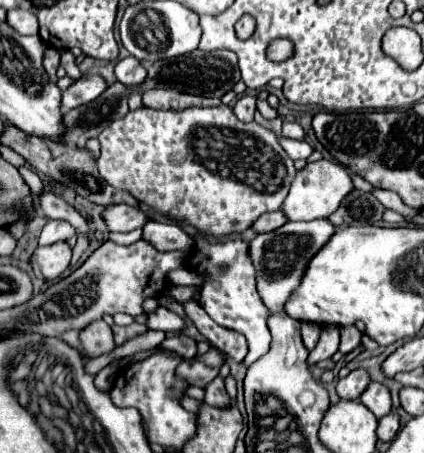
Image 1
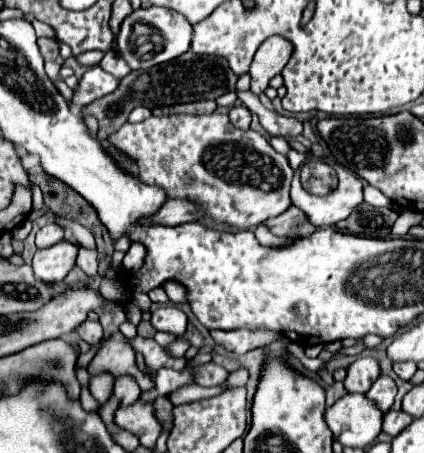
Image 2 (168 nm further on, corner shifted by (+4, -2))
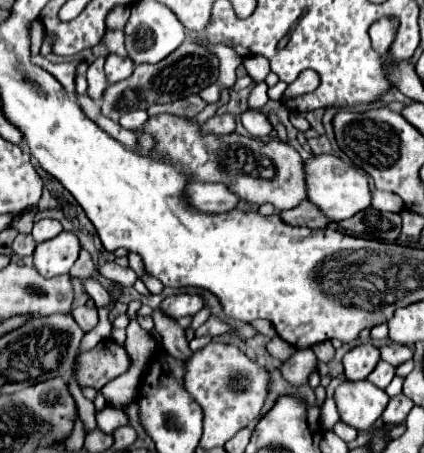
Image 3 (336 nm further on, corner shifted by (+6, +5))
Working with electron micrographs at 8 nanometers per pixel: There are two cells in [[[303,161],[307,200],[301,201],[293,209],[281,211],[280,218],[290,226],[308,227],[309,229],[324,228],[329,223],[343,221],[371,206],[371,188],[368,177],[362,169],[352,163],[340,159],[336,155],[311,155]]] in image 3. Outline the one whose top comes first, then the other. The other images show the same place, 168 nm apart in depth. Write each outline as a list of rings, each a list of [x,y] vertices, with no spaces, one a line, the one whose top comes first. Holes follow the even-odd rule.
[[[311,155],[303,161],[305,184],[307,189],[307,201],[314,204],[324,217],[331,222],[343,221],[353,217],[356,213],[371,206],[371,188],[368,187],[368,177],[362,169],[354,167],[352,163],[340,159],[336,155]]]
[[[307,200],[301,201],[293,209],[281,211],[279,216],[290,226],[308,227],[309,229],[324,228],[331,223],[330,219],[324,217],[322,212],[319,212],[319,209]]]

